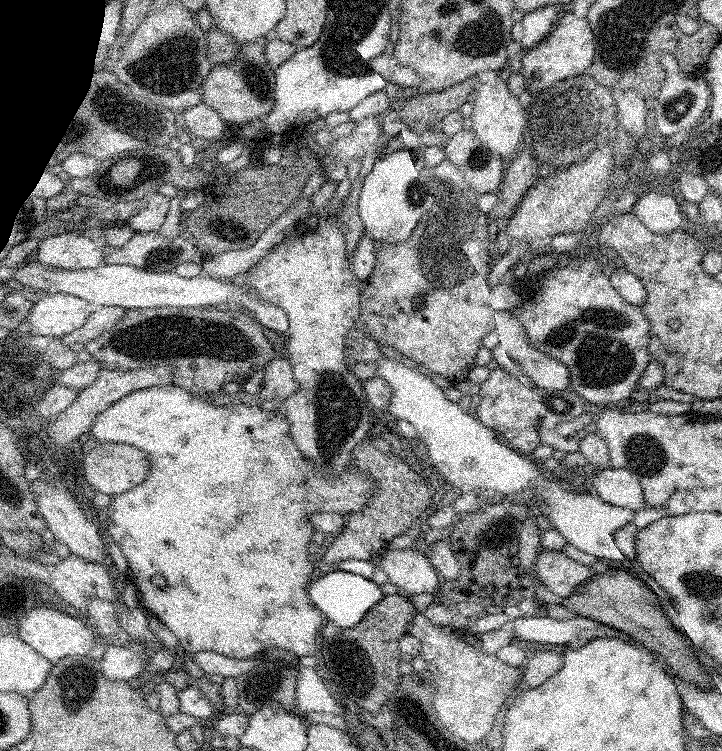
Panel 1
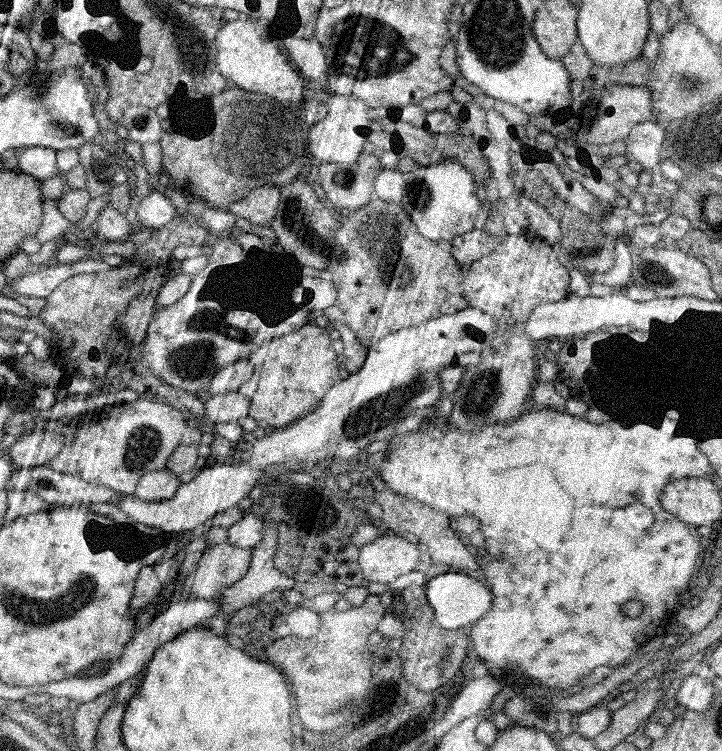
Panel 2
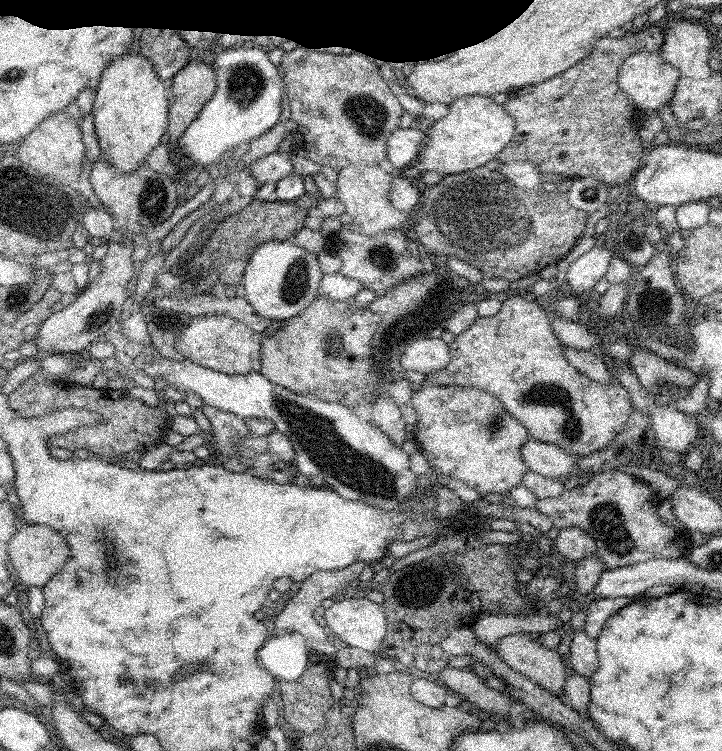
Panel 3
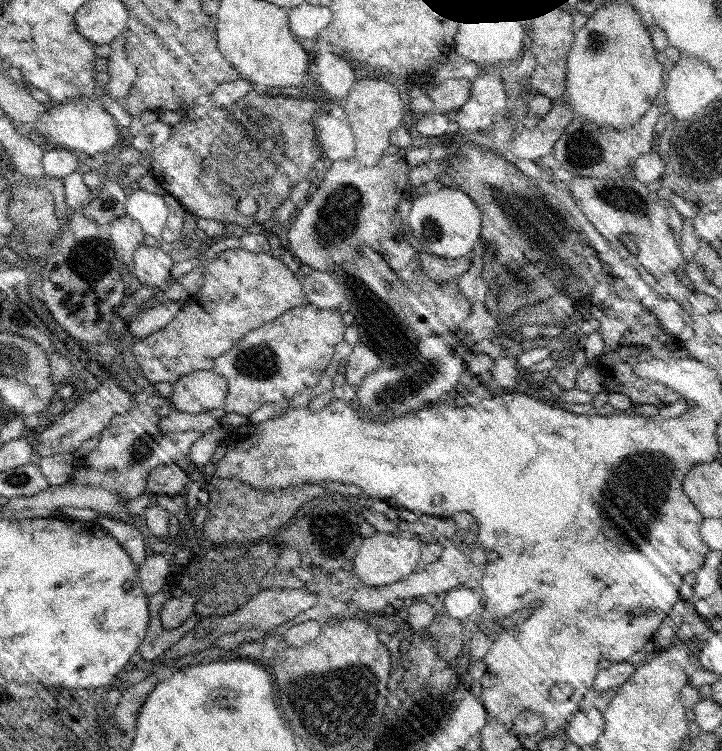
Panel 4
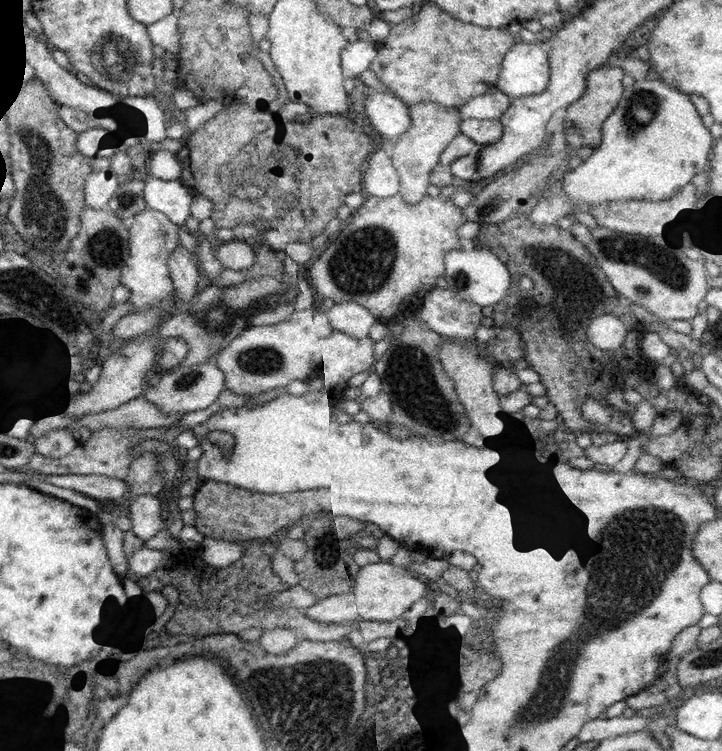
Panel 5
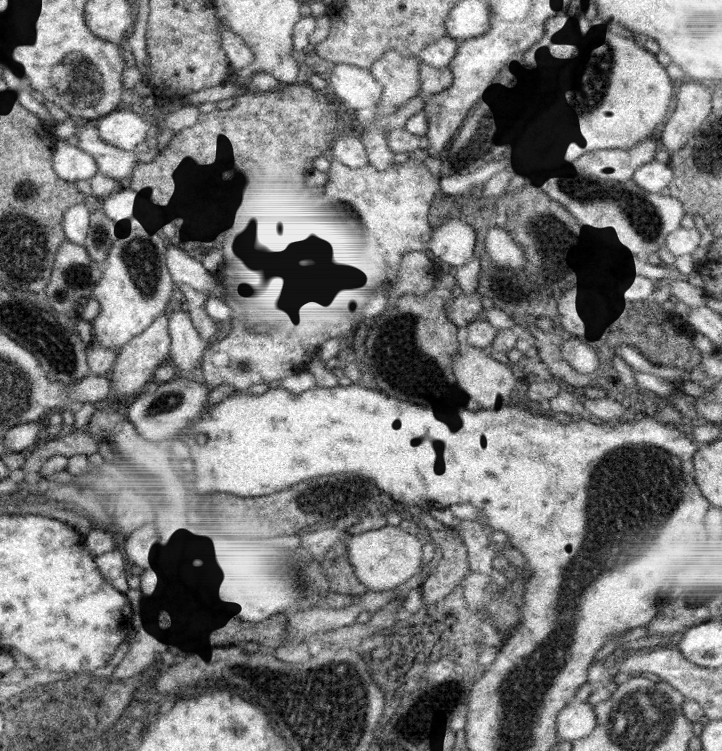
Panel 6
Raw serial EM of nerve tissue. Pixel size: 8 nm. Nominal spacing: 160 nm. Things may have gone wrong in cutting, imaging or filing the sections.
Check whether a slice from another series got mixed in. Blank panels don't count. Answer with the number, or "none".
none

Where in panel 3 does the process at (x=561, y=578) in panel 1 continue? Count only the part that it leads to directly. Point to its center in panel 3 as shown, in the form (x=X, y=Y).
(x=521, y=653)

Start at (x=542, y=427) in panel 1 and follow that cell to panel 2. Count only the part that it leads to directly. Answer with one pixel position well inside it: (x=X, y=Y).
(x=226, y=408)

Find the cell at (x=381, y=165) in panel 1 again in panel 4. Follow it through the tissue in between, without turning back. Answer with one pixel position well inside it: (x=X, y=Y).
(x=444, y=221)

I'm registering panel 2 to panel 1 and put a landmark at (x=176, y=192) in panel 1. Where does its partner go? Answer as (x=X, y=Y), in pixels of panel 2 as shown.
(x=665, y=211)

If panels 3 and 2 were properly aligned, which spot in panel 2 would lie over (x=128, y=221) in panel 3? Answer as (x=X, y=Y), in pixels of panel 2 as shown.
(x=612, y=156)

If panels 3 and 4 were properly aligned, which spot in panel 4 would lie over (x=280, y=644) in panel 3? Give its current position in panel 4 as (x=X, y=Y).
(x=465, y=588)

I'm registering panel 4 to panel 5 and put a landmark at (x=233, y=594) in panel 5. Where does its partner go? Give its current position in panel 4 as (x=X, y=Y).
(x=246, y=600)

